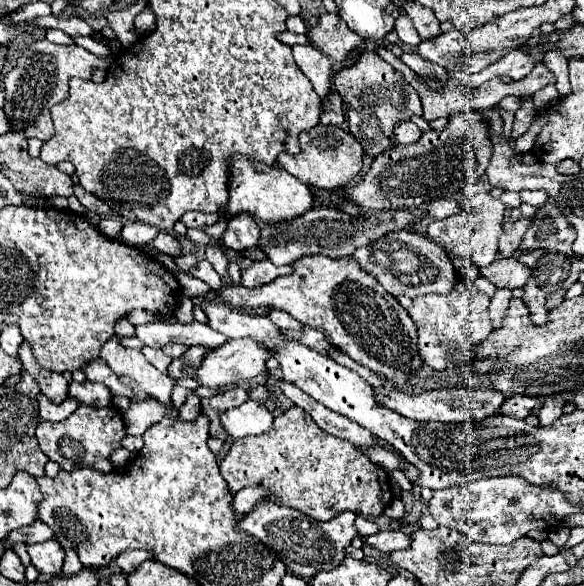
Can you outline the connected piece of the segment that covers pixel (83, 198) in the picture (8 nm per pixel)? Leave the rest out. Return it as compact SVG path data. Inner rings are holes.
M74 185L74 197L82 203L82 207L84 207L86 211L94 211L94 213L98 213L98 215L108 215L108 213L110 213L110 207L108 207L106 203L102 203L102 201L96 199L94 195L86 193L84 189L80 189L80 185Z

